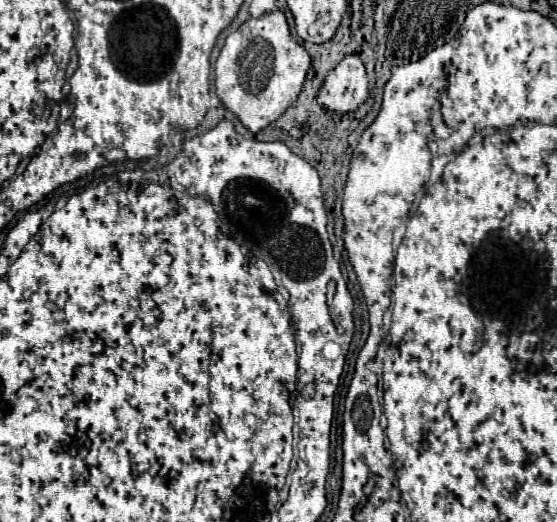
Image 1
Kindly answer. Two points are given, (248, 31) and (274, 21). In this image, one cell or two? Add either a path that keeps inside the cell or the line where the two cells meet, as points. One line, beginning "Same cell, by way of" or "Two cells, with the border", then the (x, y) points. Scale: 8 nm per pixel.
Same cell, by way of (247, 33), (263, 34)

